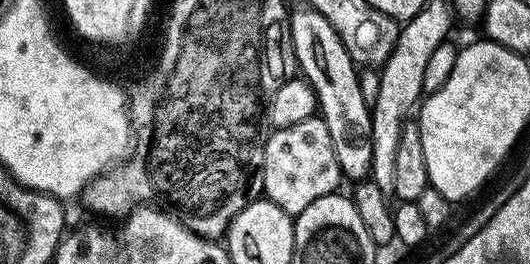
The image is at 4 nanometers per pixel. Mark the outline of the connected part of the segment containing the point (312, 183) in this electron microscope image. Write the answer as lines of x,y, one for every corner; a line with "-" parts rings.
319,115
306,118
294,126
277,128
264,141
263,195
273,200
283,212
295,218
310,202
331,196
342,184
338,158
334,158
334,146
330,143
330,130

